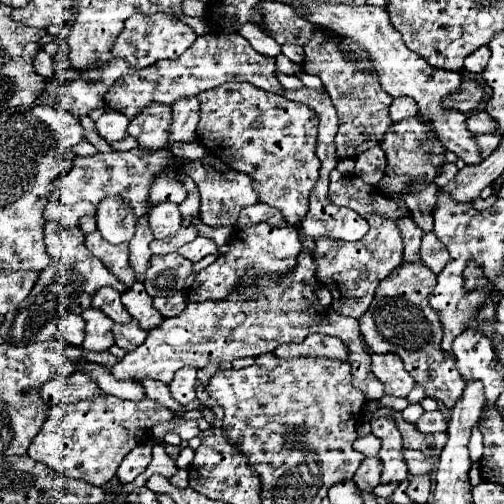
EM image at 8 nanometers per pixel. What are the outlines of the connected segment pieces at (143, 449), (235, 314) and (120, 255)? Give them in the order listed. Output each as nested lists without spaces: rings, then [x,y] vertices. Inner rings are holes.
[[[150,442],[134,448],[134,452],[130,452],[118,468],[118,482],[122,482],[122,484],[134,482],[134,478],[146,470],[150,460],[152,460],[152,444]]]
[[[302,252],[298,266],[280,282],[262,278],[254,286],[232,292],[220,302],[190,302],[176,318],[166,318],[162,326],[152,328],[146,342],[134,352],[128,352],[110,370],[118,380],[154,378],[170,384],[174,374],[184,366],[204,368],[208,362],[232,362],[236,358],[260,356],[274,352],[282,344],[298,344],[310,332],[324,332],[340,338],[350,350],[350,366],[354,376],[354,388],[364,392],[366,400],[380,400],[384,396],[380,380],[370,372],[370,352],[360,340],[360,328],[356,318],[340,316],[338,312],[320,306],[316,298],[316,264],[314,256]]]
[[[92,232],[86,236],[84,240],[86,248],[102,260],[102,264],[124,284],[124,286],[132,286],[134,280],[134,270],[130,268],[128,262],[128,244],[110,244],[106,242],[98,232]]]

